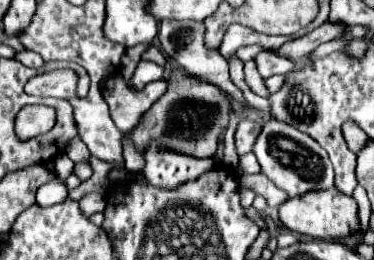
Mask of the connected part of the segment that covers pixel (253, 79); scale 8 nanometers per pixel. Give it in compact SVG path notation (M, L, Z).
M247 61L245 63L245 83L251 87L253 93L257 93L261 97L267 97L267 89L263 85L263 77L257 73L253 61Z

